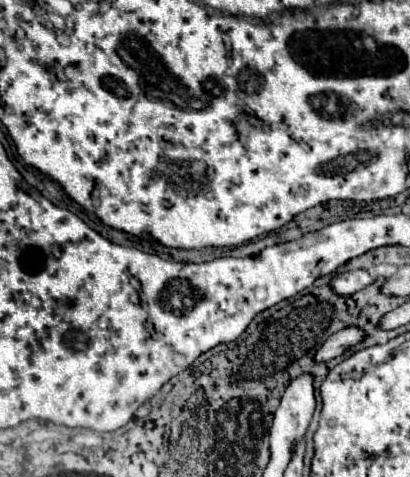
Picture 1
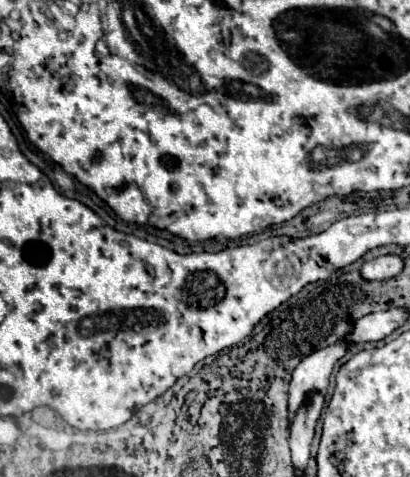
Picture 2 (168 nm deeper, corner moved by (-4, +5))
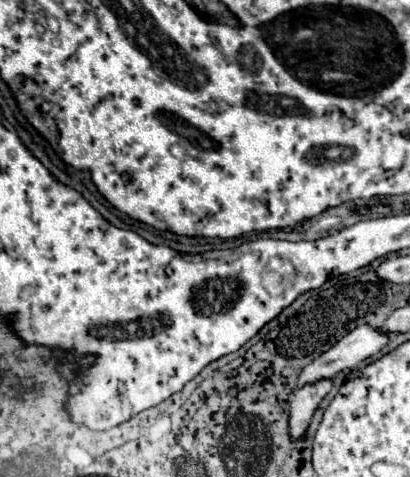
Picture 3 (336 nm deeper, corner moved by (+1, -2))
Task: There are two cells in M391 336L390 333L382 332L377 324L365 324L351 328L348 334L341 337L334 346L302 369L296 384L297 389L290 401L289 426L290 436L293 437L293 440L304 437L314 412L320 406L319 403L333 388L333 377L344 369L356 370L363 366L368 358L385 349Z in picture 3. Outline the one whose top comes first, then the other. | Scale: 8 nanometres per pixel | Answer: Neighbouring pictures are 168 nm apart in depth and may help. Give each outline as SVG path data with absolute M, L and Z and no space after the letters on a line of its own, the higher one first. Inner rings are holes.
M377 324L351 328L334 346L302 369L296 387L333 378L344 369L356 370L363 366L368 358L383 351L391 336L390 333L382 332Z
M325 378L298 387L290 401L289 426L293 440L304 437L311 423L314 412L320 406L321 400L333 388L333 378Z

